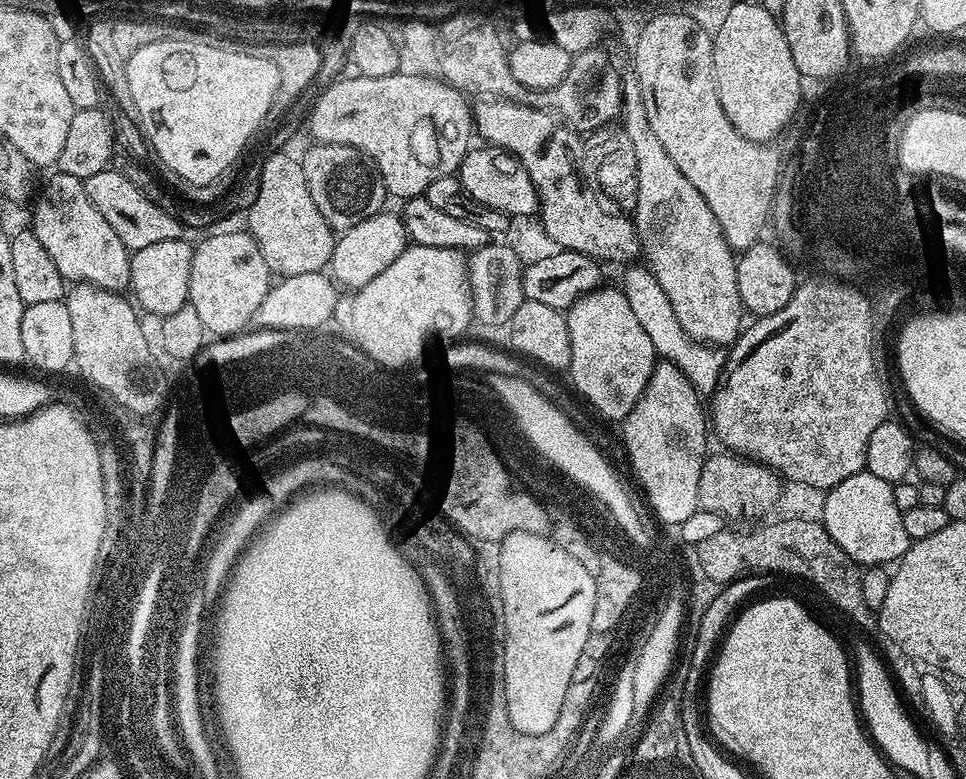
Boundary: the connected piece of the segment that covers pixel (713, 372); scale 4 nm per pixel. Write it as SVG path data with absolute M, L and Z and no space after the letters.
M641 267L639 268L632 268L625 274L622 291L625 298L628 299L630 310L634 312L634 318L638 318L638 326L642 326L642 330L646 332L646 338L650 338L653 352L657 357L676 366L684 377L695 386L697 392L701 394L715 392L716 385L719 384L724 370L725 353L716 346L700 346L696 348L697 352L691 352L688 348L667 348L668 332L664 327L670 324L671 306L650 274Z

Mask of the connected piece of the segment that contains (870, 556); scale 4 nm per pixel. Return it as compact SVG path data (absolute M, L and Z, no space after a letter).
M866 470L827 489L822 523L857 566L888 566L906 554L910 541L902 527L902 512L894 506L892 490L893 485Z

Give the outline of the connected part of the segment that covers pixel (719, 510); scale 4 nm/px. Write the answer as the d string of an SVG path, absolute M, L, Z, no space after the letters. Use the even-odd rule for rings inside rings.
M740 454L709 455L699 472L697 505L705 512L722 518L727 516L760 516L777 507L780 502L782 480L776 472L752 458Z

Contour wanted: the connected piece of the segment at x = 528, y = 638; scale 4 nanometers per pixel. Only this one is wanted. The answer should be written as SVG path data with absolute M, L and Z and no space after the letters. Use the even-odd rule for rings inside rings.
M511 536L508 544L504 544L504 604L508 604L508 704L512 704L509 722L513 729L517 728L525 738L539 738L545 732L552 730L560 708L566 699L567 687L572 683L571 674L574 672L575 663L578 662L578 656L582 646L585 645L589 635L593 633L592 622L592 580L584 576L584 568L580 564L572 564L564 552L556 552L556 548L548 548L544 540L536 536L531 538L517 538Z

